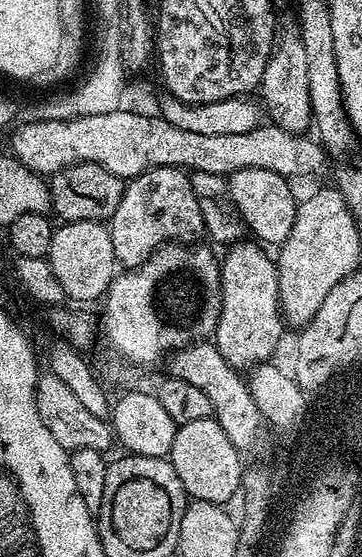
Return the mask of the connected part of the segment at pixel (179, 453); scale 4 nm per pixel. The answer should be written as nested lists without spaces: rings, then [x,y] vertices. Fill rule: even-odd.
[[[214,417],[193,420],[193,424],[178,427],[175,431],[169,460],[181,484],[187,489],[188,495],[196,502],[227,504],[231,497],[236,497],[240,493],[245,469],[244,459],[239,450],[233,448],[229,436]]]

